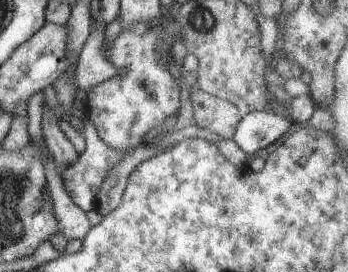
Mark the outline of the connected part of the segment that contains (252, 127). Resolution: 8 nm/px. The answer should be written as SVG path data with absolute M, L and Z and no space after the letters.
M255 110L241 117L231 139L244 154L252 155L276 141L291 124L280 114Z

